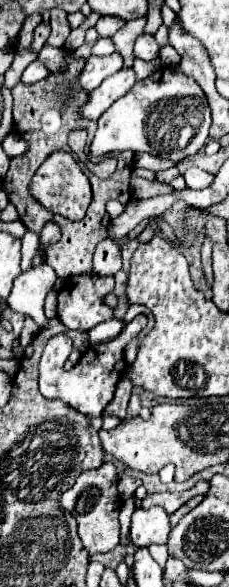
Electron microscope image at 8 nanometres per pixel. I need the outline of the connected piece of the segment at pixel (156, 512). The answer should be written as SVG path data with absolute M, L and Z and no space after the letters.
M160 506L150 510L136 510L132 516L130 538L136 548L148 548L152 544L166 544L170 534L168 514Z

